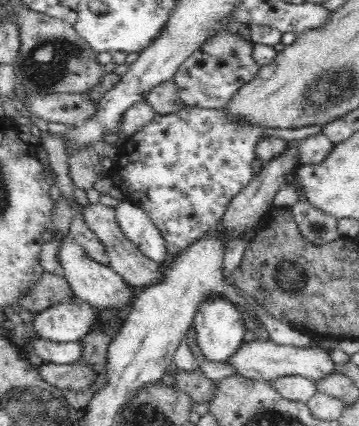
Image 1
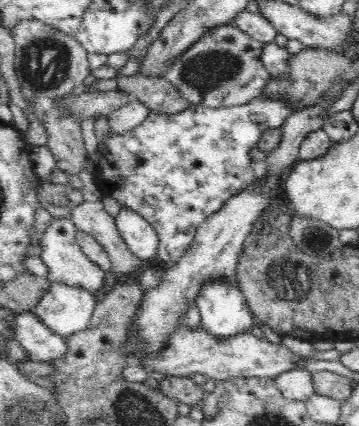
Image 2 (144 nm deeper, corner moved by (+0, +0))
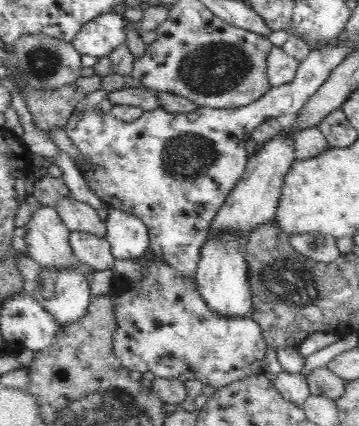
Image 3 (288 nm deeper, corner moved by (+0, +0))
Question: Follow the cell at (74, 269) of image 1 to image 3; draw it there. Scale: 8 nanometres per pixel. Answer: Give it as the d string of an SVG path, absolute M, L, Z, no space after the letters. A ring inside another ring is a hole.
M40 204L36 210L32 210L32 216L24 228L22 240L28 246L26 254L38 264L54 268L82 266L72 254L70 230L62 222L56 208Z

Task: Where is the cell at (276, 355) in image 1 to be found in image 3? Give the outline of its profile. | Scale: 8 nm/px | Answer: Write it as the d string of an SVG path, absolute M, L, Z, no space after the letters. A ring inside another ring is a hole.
M148 260L142 262L146 266L146 278L134 284L128 292L116 292L112 298L112 312L118 322L118 330L112 342L112 354L118 358L120 366L128 372L152 372L156 378L164 380L180 380L180 382L202 382L204 386L214 386L214 390L232 386L244 378L264 376L264 356L268 350L268 342L264 338L264 330L252 316L226 316L214 312L206 300L202 298L196 276L178 274L166 260Z

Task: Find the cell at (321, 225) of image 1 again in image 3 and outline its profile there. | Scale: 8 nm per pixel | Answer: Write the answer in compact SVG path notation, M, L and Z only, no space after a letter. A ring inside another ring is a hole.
M294 234L290 236L290 242L296 252L304 254L306 258L318 262L318 264L330 264L336 262L342 254L336 248L336 238L332 236L312 236L312 234Z

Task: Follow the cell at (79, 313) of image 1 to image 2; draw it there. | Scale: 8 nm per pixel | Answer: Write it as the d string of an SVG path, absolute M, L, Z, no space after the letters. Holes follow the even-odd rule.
M50 282L48 292L40 296L40 302L32 310L38 318L56 334L70 336L86 330L92 320L96 298L80 286L70 286L66 282Z

